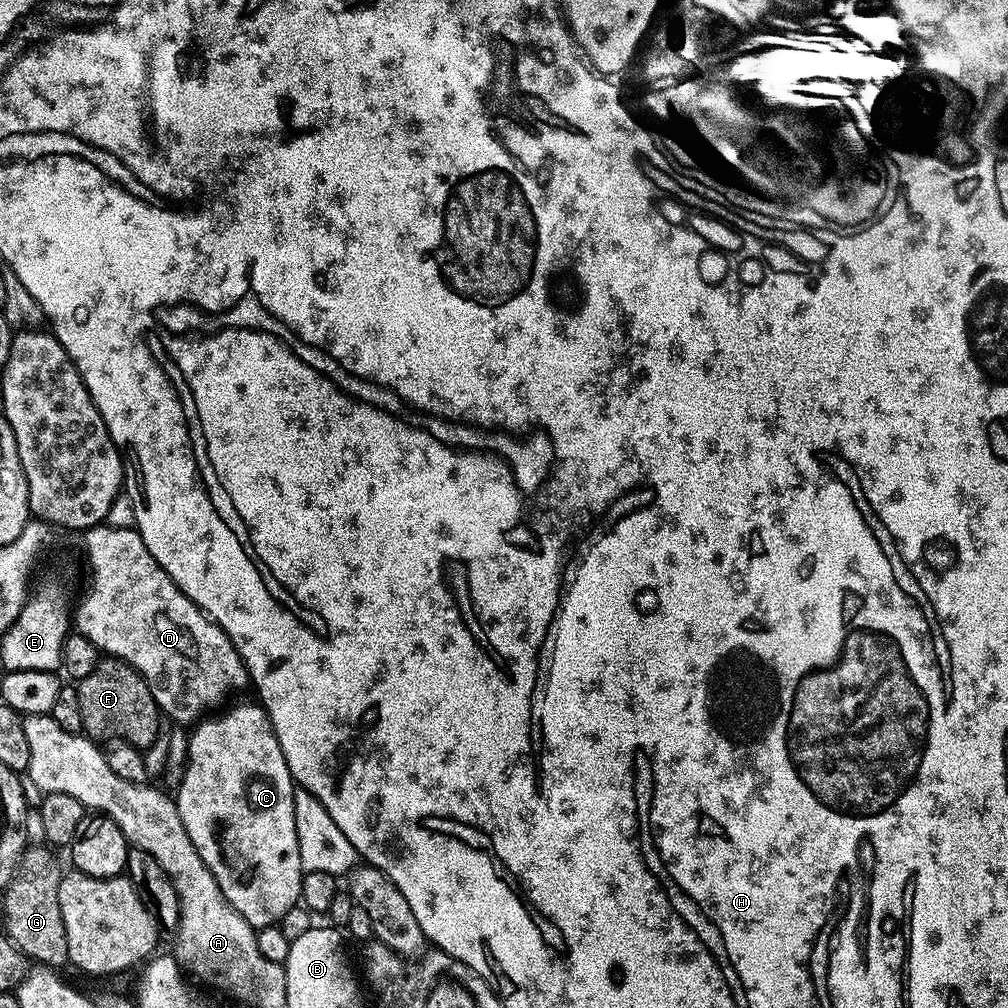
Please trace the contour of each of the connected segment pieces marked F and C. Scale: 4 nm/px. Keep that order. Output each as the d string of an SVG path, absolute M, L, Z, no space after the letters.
M101 658L75 685L78 694L78 710L82 710L83 735L96 742L122 739L136 749L149 748L161 735L160 720L162 713L150 694L150 686L124 660Z
M253 702L227 708L221 716L209 715L191 729L189 764L184 768L184 777L180 780L180 789L174 792L174 799L190 842L194 842L210 874L214 874L222 894L230 906L246 918L250 927L259 930L279 925L285 914L301 903L300 887L305 871L300 861L294 814L297 785L263 707Z

